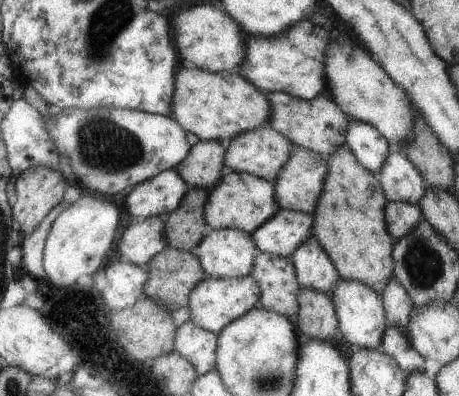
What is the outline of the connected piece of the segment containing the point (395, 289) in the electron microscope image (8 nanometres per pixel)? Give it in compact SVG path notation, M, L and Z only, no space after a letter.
M392 278L384 288L382 288L381 300L385 311L385 318L388 327L402 328L407 330L410 314L415 305L410 299L408 292L402 288L402 284Z

